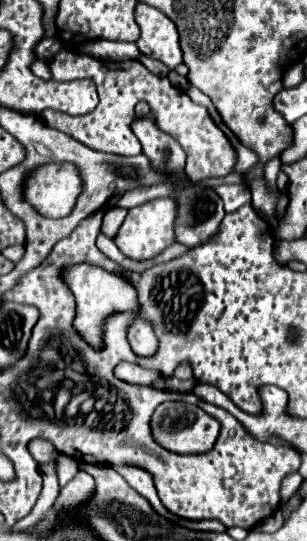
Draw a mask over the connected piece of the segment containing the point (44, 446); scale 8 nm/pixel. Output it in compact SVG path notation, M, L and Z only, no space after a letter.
M32 439L32 441L28 443L28 449L30 449L32 457L34 457L40 465L54 461L56 455L58 455L58 451L54 449L54 445L52 445L50 441L46 441L46 439Z

